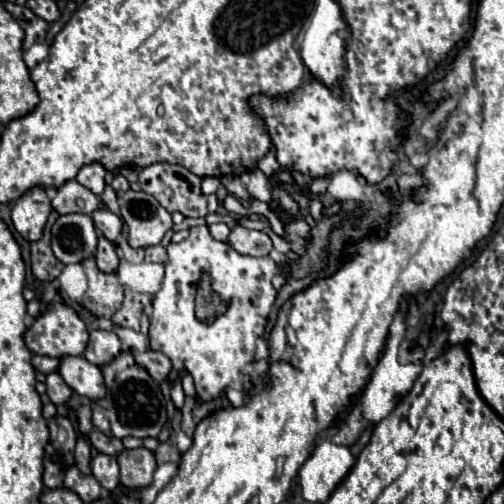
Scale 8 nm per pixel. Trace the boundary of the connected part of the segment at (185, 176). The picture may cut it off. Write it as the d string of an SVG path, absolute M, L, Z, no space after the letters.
M153 164L141 170L141 190L145 190L147 194L151 194L167 212L181 212L185 216L191 218L199 218L199 216L207 216L213 214L219 206L219 200L215 194L205 196L201 192L201 178L195 176L193 172L185 170L183 166L177 164Z

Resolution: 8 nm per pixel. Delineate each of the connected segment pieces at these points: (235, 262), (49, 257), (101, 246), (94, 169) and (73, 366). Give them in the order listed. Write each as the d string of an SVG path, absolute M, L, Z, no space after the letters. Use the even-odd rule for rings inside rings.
M195 226L187 240L167 246L165 278L151 302L151 350L163 352L173 362L173 372L185 368L193 376L201 400L221 398L225 388L235 388L243 394L251 390L251 378L243 374L243 368L255 360L255 342L263 336L277 296L277 290L271 286L271 278L277 272L277 264L271 256L251 258L237 254L227 242L211 238L207 226ZM205 272L209 272L213 290L227 302L227 310L215 318L215 326L207 326L195 316L199 276Z
M53 210L45 224L43 236L39 240L31 242L31 268L39 280L55 280L63 270L63 264L57 262L57 258L53 258L53 252L49 250L49 228L53 226L53 222L57 218L59 218L59 214Z
M99 236L95 260L97 260L99 270L105 270L105 272L115 272L115 270L117 270L119 256L115 254L115 246L113 246L105 236Z
M87 164L77 172L75 180L89 188L93 194L101 194L105 188L105 168L101 164Z
M61 356L59 374L67 382L67 386L81 396L87 396L93 400L105 396L101 368L93 366L83 356Z

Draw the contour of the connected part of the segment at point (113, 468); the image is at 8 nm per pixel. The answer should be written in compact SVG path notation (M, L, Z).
M97 454L91 460L91 470L93 470L93 476L97 478L97 482L105 490L115 490L117 488L117 484L119 484L119 464L113 456Z

